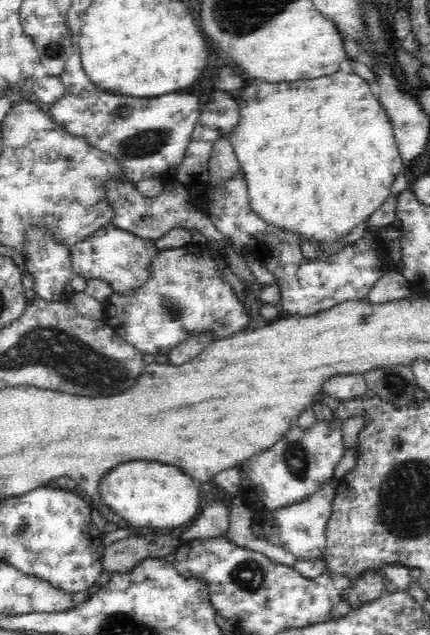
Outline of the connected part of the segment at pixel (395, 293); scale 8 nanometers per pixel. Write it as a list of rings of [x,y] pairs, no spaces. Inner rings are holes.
[[[390,268],[373,286],[367,301],[371,303],[384,303],[392,300],[410,298],[413,292],[409,288],[409,280],[400,271]]]

